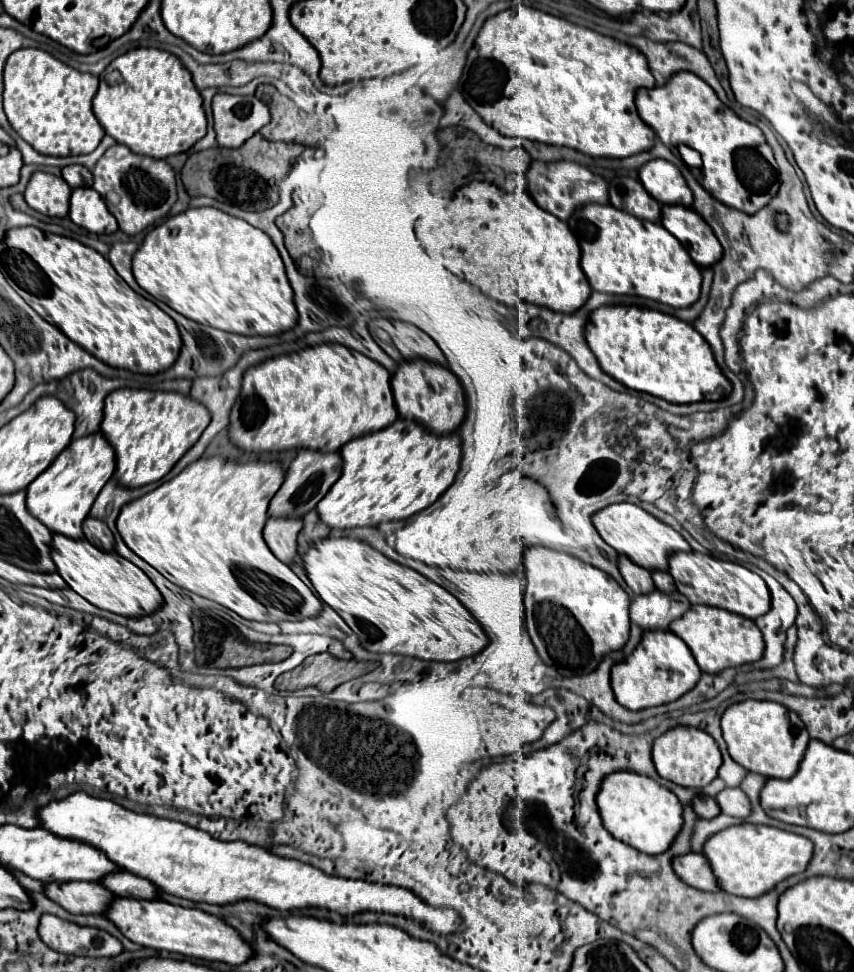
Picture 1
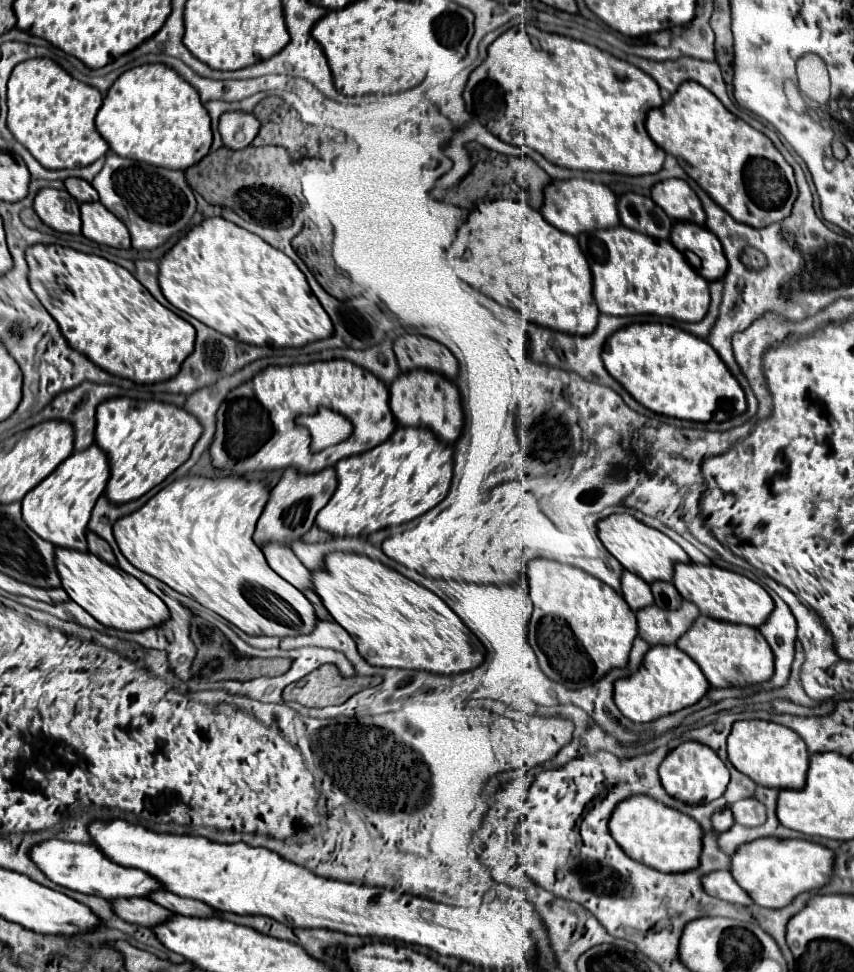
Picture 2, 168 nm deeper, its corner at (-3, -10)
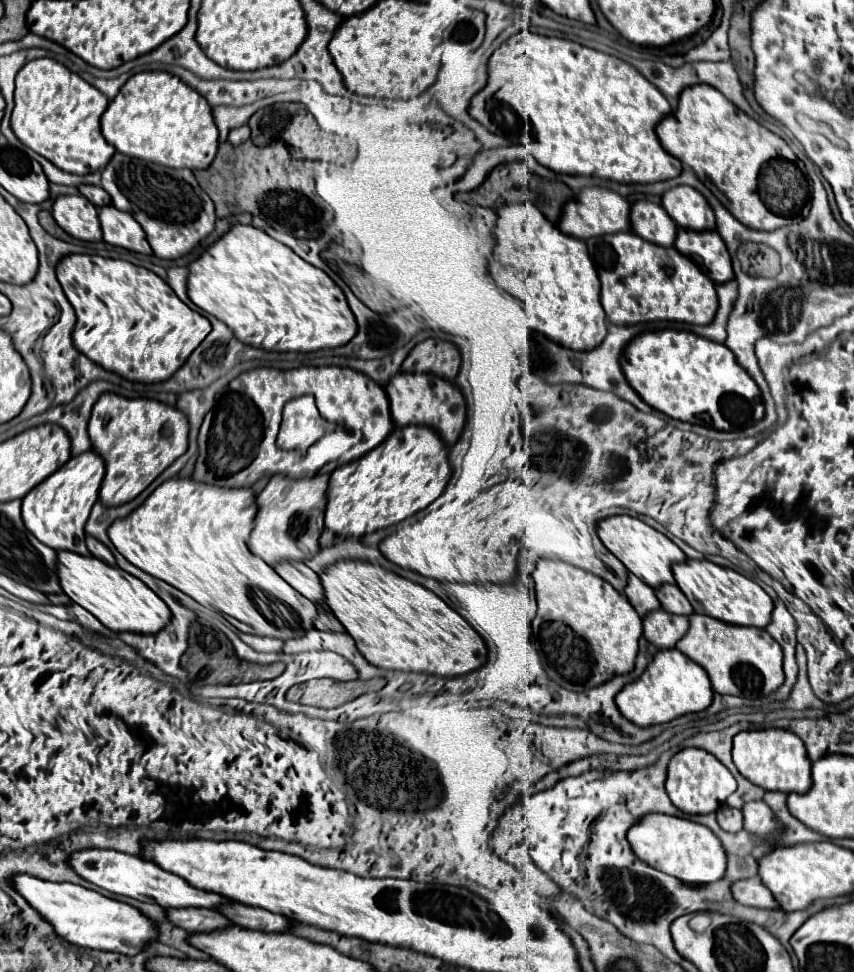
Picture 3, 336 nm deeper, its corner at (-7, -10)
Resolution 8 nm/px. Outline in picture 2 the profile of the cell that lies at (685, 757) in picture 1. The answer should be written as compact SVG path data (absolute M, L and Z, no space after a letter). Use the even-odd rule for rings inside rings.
M683 742L675 750L671 750L659 766L659 776L667 794L687 804L711 802L723 796L729 784L729 770L723 760L709 746L697 742Z

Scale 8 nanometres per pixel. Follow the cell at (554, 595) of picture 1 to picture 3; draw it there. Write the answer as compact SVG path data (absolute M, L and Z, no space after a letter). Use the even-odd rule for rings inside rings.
M539 560L533 578L537 584L539 610L531 622L531 644L539 652L541 662L545 662L543 668L553 682L567 690L581 692L633 670L641 636L641 618L623 594L595 574L561 560Z

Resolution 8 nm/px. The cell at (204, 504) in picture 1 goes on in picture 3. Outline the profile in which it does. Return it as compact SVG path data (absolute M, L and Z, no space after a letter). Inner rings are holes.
M171 478L157 486L137 510L113 522L107 534L115 550L133 566L175 586L199 604L213 606L237 630L281 640L299 638L313 628L315 604L311 604L307 598L301 598L301 594L297 594L291 586L285 586L285 582L277 578L277 572L269 564L249 552L247 538L253 528L255 514L257 504L251 488L219 488L195 482L191 478Z

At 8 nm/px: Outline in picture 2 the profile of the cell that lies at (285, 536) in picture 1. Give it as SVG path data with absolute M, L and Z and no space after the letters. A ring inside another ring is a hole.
M267 542L261 546L269 566L285 578L289 584L299 588L301 592L311 588L311 572L303 566L303 562L295 556L295 552L287 544L277 544L277 542Z

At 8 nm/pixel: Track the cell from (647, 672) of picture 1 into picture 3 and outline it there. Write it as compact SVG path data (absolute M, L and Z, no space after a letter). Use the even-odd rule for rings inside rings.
M677 648L659 650L653 662L647 666L647 670L615 696L615 704L619 712L629 722L643 728L669 722L683 714L701 712L711 702L713 702L713 688L711 688L707 672L699 664L683 656Z

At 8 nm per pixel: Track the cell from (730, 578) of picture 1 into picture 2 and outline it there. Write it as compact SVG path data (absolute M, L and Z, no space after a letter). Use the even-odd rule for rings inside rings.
M677 564L675 574L673 574L673 586L679 590L683 600L693 602L703 616L715 618L715 620L725 620L725 622L735 622L735 624L747 624L753 628L759 628L769 614L773 612L773 598L767 594L767 590L753 582L751 578L723 570L715 564Z

